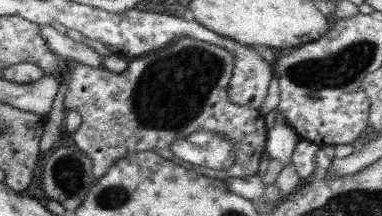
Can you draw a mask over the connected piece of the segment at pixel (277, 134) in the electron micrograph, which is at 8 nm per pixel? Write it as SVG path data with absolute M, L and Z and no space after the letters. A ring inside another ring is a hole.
M274 125L267 132L266 152L272 159L280 161L284 167L291 164L291 155L299 140L299 133L295 132L292 125Z

